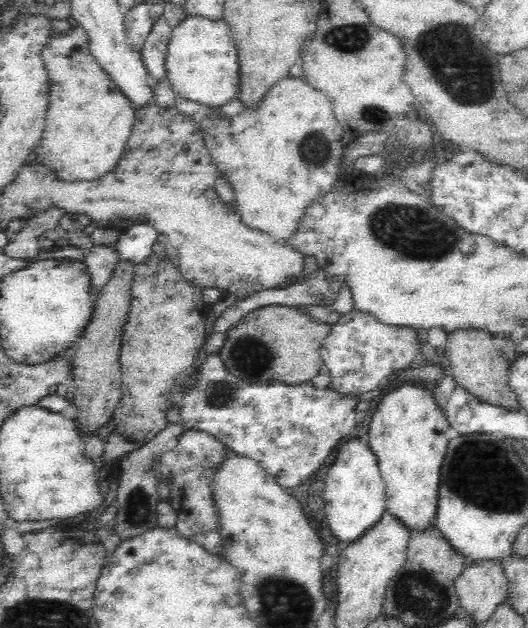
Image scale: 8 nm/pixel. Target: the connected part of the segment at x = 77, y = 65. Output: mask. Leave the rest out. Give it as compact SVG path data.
M73 23L66 32L52 30L39 52L48 74L50 106L46 132L33 148L33 161L48 166L66 182L94 180L114 168L135 121L132 105L96 63L88 44L86 31Z

